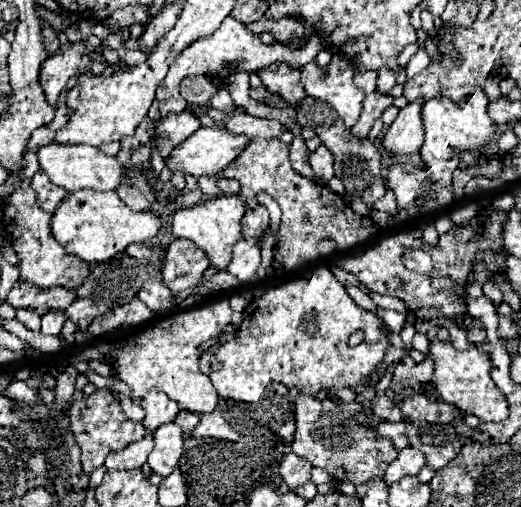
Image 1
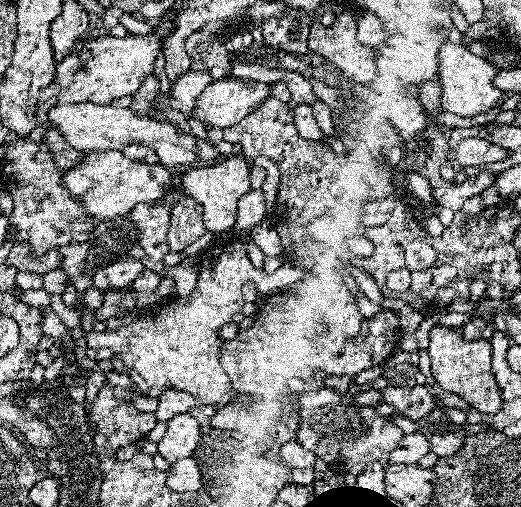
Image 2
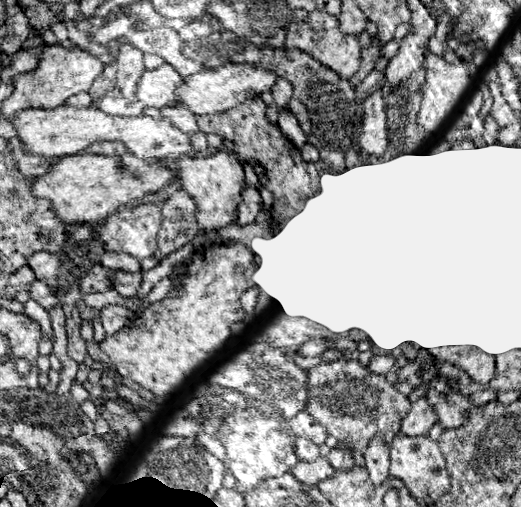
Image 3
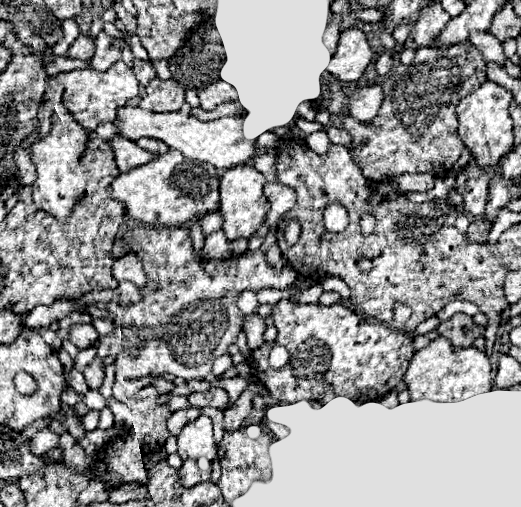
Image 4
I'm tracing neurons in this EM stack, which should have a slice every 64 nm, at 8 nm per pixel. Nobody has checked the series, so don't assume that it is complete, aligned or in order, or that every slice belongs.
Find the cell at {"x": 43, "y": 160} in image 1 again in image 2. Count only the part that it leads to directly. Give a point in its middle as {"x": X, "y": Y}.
{"x": 86, "y": 127}

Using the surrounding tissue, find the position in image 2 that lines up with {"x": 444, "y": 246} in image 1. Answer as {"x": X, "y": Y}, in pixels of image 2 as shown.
{"x": 449, "y": 244}

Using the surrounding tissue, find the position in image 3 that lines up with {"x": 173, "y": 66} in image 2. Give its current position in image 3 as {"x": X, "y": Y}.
{"x": 124, "y": 65}

